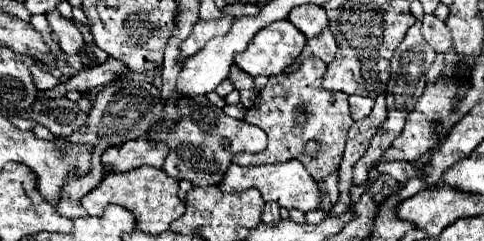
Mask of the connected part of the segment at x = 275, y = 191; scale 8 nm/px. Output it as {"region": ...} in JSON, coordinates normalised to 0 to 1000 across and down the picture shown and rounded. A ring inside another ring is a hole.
{"region":[[[591,668],[591,676],[566,676],[566,685],[529,685],[529,693],[521,693],[521,685],[517,693],[496,693],[496,685],[479,676],[471,693],[471,710],[463,718],[459,751],[450,759],[450,776],[459,793],[467,793],[467,801],[508,793],[508,784],[525,776],[525,784],[533,784],[541,801],[545,834],[566,834],[579,859],[616,867],[624,884],[657,867],[661,842],[665,842],[657,759],[649,743],[640,743],[640,718],[616,668]]]}

